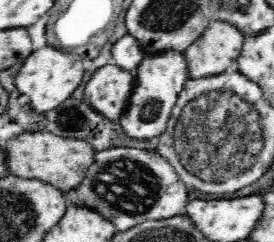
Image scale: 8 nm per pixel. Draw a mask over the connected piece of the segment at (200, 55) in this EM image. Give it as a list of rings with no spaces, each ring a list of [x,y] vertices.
[[[209,18],[203,34],[183,52],[188,62],[189,78],[221,74],[236,67],[246,37],[235,25]]]

